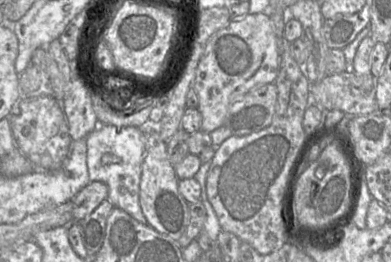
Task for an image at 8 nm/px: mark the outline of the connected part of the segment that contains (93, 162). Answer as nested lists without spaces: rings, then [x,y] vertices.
[[[99,125],[86,138],[89,180],[107,185],[107,200],[142,224],[148,224],[139,203],[142,163],[146,153],[146,133],[133,126]]]

